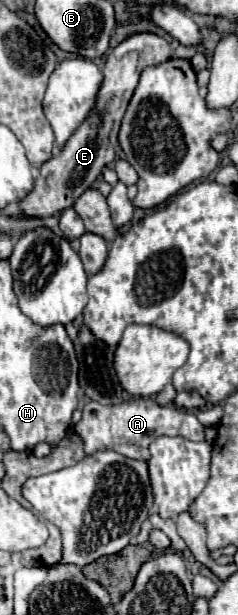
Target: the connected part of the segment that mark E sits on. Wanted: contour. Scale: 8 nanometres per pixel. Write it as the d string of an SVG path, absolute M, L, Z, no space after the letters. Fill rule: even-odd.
M134 33L126 37L122 43L118 43L106 57L106 65L102 67L102 85L98 89L98 101L94 109L90 111L90 117L78 125L78 129L72 133L70 141L62 147L62 151L54 157L50 157L42 167L40 175L34 183L32 193L28 193L26 199L22 199L20 207L26 215L36 217L48 217L54 215L66 207L72 207L74 201L96 181L96 177L102 173L102 169L114 161L114 145L116 135L120 129L120 121L124 117L124 111L128 107L128 101L138 85L138 77L144 67L162 63L166 59L172 59L174 51L170 43L156 35L156 33Z

